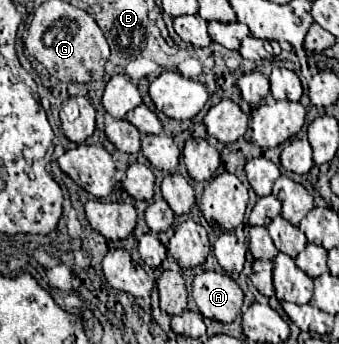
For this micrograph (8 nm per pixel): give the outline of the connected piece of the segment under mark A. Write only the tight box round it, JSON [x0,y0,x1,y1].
[193,272,243,324]

